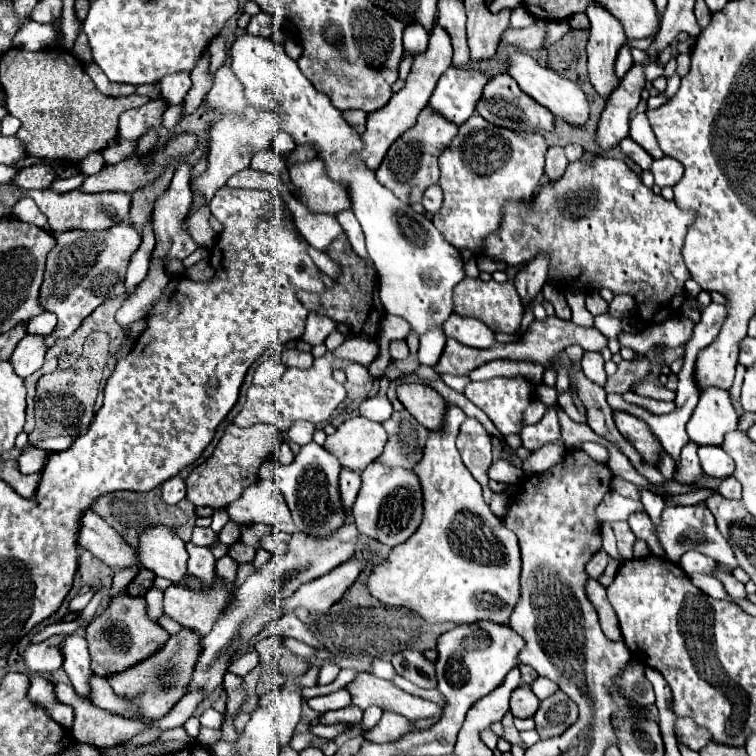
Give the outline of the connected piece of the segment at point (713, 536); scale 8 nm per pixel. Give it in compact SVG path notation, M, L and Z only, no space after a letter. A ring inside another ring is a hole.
M704 502L694 504L694 506L666 506L662 512L662 522L660 522L660 526L656 526L656 532L658 532L660 544L666 550L666 558L672 562L678 562L684 552L696 550L696 552L710 556L714 562L728 566L730 570L738 568L738 560L736 560L730 544L718 532L716 520Z

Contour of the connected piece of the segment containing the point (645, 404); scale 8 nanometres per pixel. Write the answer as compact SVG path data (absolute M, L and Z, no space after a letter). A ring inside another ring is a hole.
M632 391L624 393L622 397L625 401L643 407L644 409L655 415L668 414L674 411L676 408L674 401L665 402L657 401L650 398L644 398L642 396L638 396L636 393Z

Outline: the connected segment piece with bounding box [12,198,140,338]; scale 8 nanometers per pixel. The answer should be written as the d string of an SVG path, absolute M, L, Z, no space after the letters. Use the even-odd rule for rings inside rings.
M30 198L18 200L12 214L24 222L36 224L38 228L50 232L56 238L56 246L48 254L44 282L40 288L40 306L44 308L44 312L52 312L58 318L52 336L68 338L82 324L82 320L90 312L94 312L100 304L126 292L124 288L126 268L130 264L132 254L140 246L140 236L132 224L122 222L104 232L84 232L84 230L54 232L46 224L46 216L42 216L40 208Z

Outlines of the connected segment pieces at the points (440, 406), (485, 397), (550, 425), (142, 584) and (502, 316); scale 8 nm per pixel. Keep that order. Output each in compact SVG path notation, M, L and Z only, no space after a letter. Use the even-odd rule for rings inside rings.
M398 384L398 400L426 430L442 428L442 412L446 412L446 400L430 386L422 384Z
M492 378L484 382L470 382L464 394L488 414L502 436L520 432L522 412L532 402L532 386L526 378Z
M552 405L546 408L542 420L534 426L526 426L520 432L522 438L522 446L530 452L536 452L538 448L542 448L544 444L552 444L558 442L560 436L560 424L558 419L558 405Z
M142 568L138 574L136 574L136 578L128 584L128 594L130 596L144 596L150 588L152 588L152 582L154 582L154 574L150 572L150 570L146 570L146 568Z
M464 278L456 290L454 290L454 310L460 316L470 316L470 318L478 318L480 322L484 322L490 330L494 332L504 332L504 334L514 334L520 326L524 308L522 308L522 300L514 288L514 284L504 282L498 284L496 280L488 280L482 282L480 278Z

